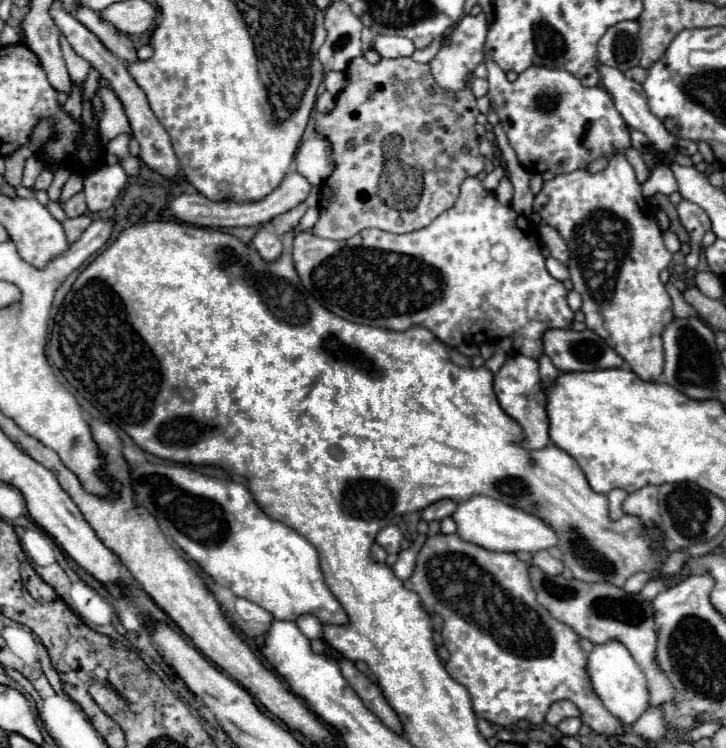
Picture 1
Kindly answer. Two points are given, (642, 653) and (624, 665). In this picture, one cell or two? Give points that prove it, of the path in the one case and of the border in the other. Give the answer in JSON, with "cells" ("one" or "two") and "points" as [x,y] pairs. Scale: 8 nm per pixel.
{"cells":"two","points":[[595,644],[606,643],[611,639],[616,639],[627,647],[635,663],[645,672],[650,693],[649,708]]}

